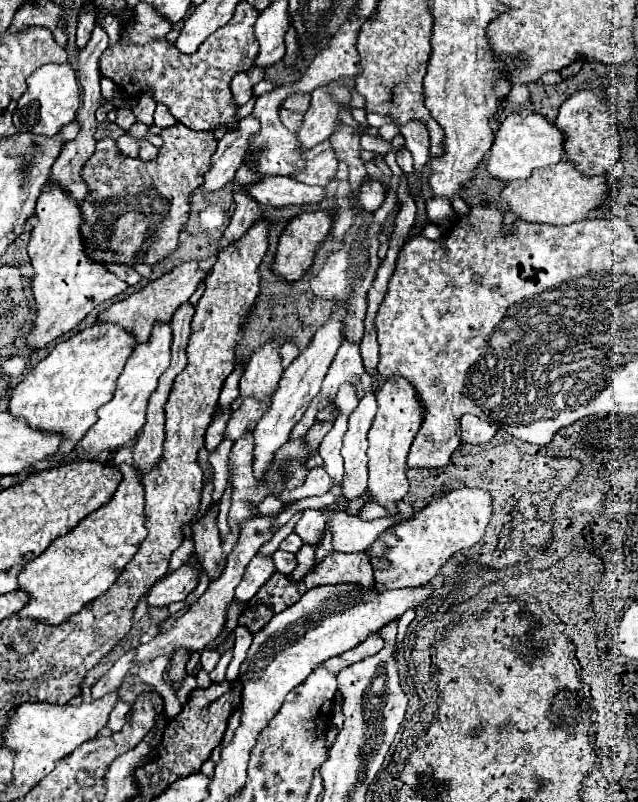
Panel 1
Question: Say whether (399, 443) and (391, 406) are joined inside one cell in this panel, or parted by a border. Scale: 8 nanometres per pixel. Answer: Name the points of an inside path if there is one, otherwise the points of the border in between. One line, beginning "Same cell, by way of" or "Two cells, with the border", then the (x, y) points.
Same cell, by way of (398, 425)

